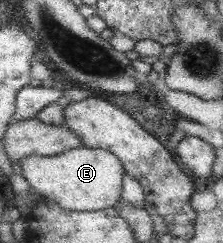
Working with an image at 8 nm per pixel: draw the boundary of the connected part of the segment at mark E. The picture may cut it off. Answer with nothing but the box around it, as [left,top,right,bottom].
[20,147,126,211]

